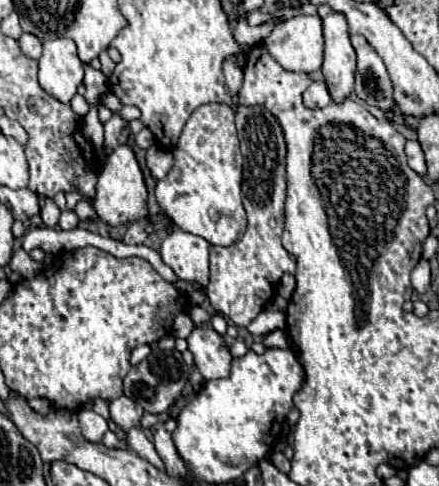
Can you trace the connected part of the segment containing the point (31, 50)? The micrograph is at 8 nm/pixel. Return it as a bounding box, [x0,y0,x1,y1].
[18,33,42,59]

